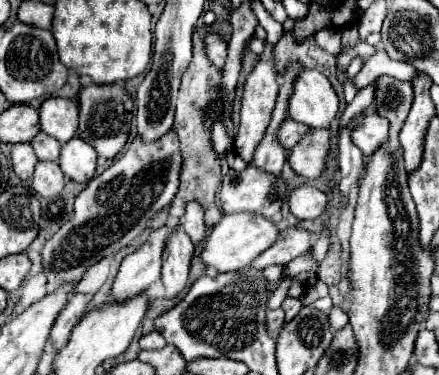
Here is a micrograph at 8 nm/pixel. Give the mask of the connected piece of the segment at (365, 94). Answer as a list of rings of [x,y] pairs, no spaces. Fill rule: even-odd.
[[[372,85],[360,89],[360,91],[356,93],[354,101],[352,101],[350,105],[346,105],[344,113],[340,115],[340,127],[338,127],[338,131],[342,131],[352,119],[356,119],[360,113],[364,113],[364,111],[372,105],[372,99],[374,99],[374,91],[372,91],[372,89],[374,89]]]

